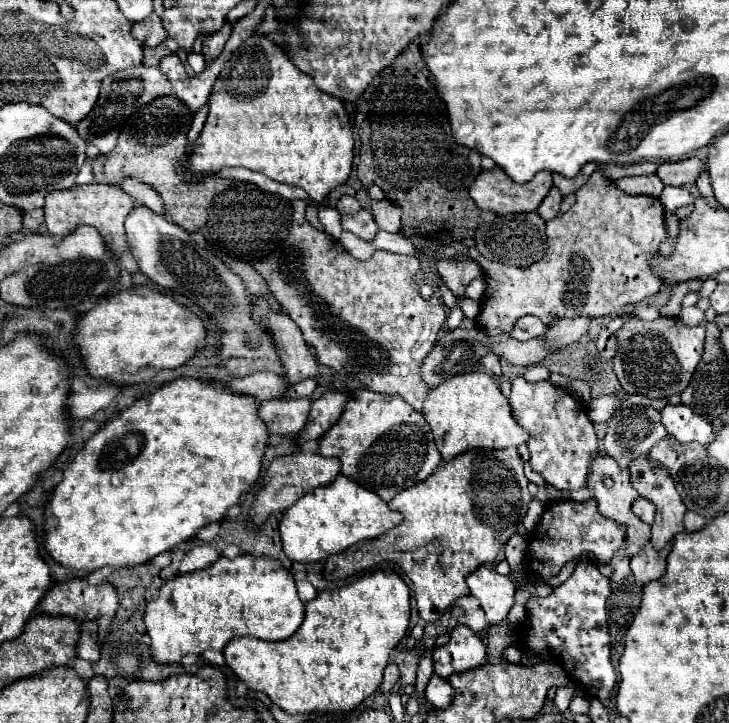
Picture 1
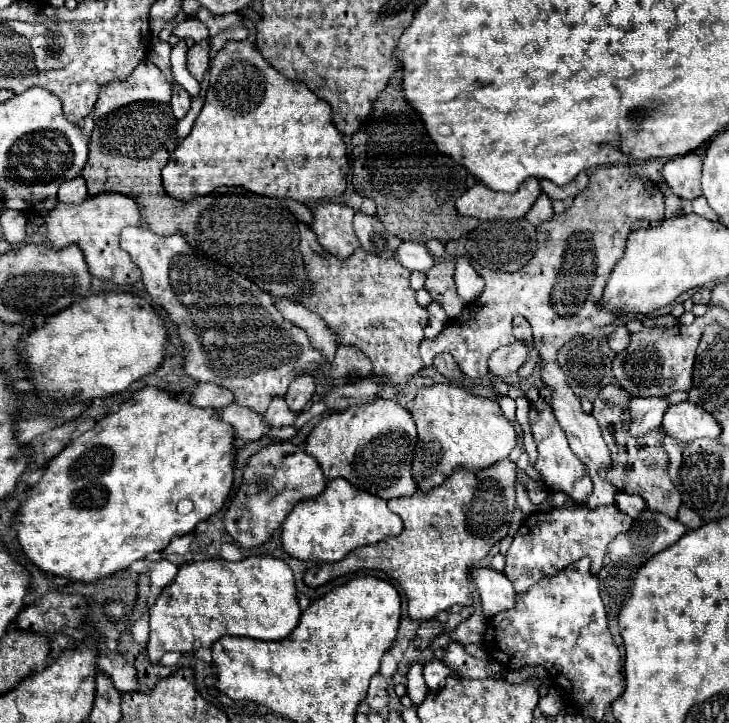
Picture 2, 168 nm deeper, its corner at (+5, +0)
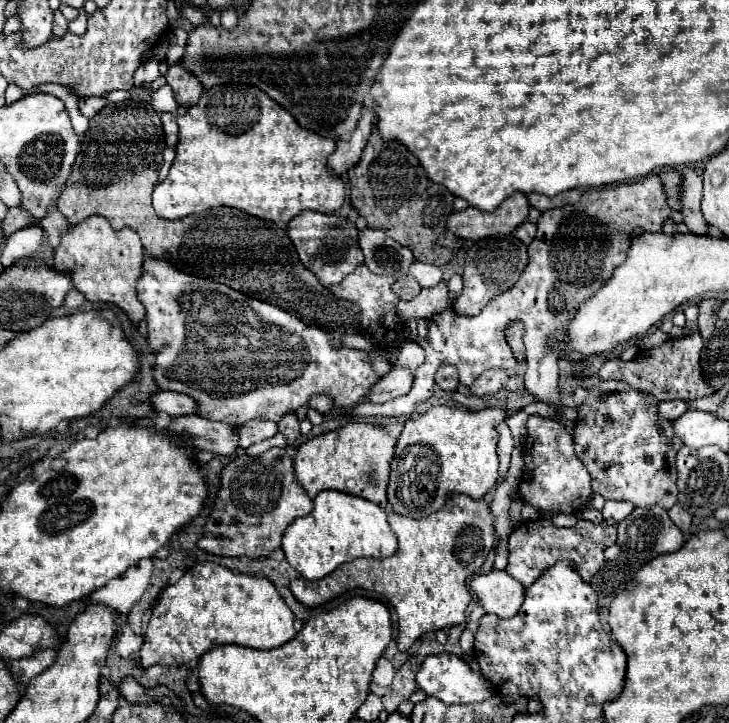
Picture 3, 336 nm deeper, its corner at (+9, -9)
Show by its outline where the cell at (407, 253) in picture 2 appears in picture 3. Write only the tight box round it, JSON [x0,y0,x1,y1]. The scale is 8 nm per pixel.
[410,261,442,287]

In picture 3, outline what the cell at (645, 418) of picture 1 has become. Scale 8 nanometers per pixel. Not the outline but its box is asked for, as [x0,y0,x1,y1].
[656,401,688,421]

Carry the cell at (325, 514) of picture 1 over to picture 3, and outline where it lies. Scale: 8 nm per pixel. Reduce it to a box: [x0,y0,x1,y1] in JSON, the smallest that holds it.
[282,491,396,581]

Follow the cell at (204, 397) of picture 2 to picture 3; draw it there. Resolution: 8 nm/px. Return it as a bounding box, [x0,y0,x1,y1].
[152,391,198,417]

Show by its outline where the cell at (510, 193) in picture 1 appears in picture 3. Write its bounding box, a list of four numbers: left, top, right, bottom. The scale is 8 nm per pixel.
[446,193,528,239]

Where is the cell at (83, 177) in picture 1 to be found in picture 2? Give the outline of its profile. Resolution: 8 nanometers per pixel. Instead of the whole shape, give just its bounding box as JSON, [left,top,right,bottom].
[56,176,88,204]

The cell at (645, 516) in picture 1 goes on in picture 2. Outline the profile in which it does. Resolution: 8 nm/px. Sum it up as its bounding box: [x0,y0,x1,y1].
[616,492,646,518]

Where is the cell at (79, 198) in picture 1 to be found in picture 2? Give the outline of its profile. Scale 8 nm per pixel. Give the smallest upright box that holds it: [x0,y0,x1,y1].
[46,192,140,284]

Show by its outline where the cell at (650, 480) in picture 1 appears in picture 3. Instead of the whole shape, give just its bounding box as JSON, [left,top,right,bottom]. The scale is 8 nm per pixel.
[574,381,682,509]

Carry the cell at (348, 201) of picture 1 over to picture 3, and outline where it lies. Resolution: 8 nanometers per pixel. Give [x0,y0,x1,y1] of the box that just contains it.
[288,211,362,287]

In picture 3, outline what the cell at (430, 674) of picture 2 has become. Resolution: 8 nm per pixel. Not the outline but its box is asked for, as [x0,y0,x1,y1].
[416,653,494,705]

